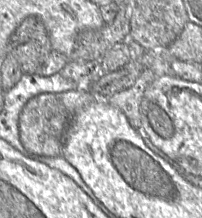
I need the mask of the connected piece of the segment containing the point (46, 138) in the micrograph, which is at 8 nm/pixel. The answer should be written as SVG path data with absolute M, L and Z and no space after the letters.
M71 90L60 93L43 93L30 99L19 116L19 138L26 150L45 157L62 155L65 133L73 117L98 100L90 91Z

